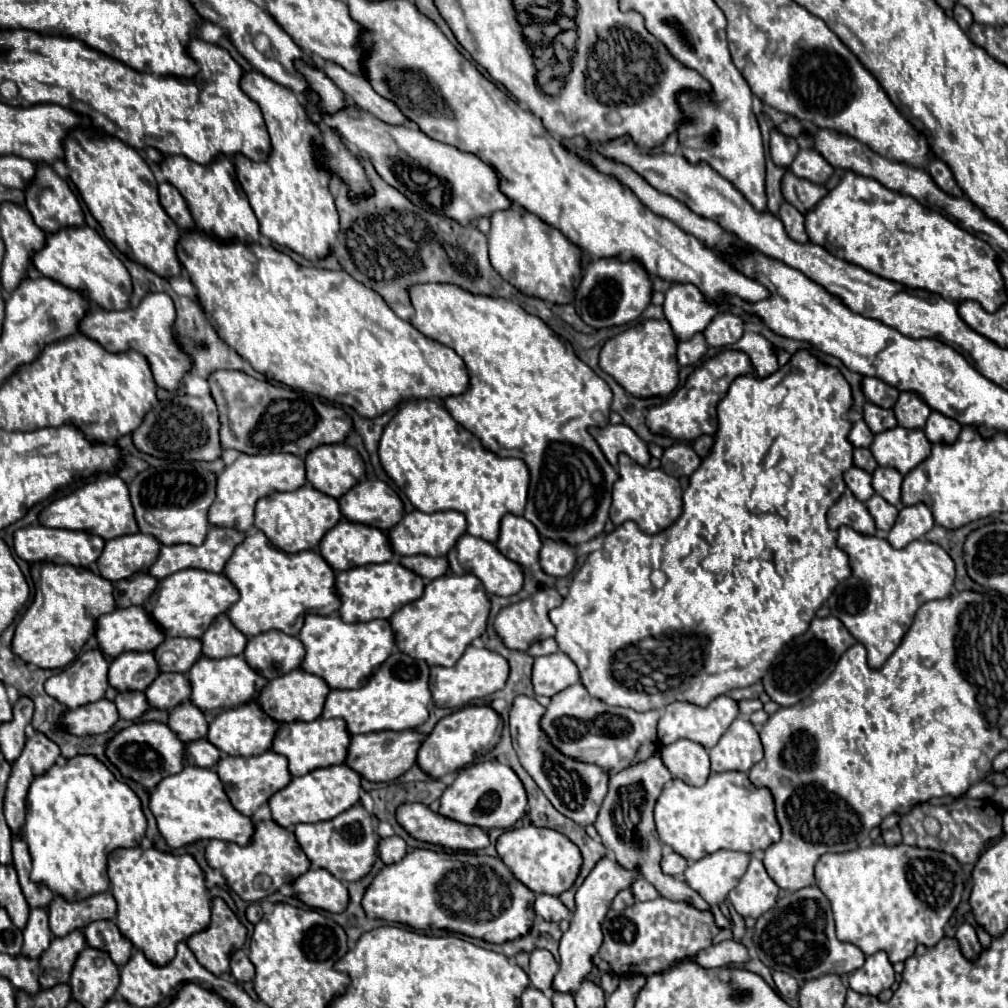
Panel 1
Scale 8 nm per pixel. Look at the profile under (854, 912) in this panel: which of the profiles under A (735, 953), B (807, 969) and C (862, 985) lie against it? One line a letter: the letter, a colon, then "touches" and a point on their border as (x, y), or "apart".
A: apart
B: touches (834, 923)
C: touches (886, 955)

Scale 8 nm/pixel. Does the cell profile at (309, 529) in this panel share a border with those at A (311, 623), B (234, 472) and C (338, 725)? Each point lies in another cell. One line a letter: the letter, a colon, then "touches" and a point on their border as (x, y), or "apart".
A: apart
B: touches (270, 494)
C: apart

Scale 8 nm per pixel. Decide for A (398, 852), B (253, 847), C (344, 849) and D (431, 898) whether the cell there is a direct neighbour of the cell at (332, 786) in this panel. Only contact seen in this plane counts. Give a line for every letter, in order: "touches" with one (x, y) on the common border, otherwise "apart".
A: apart
B: touches (281, 825)
C: touches (327, 819)
D: apart

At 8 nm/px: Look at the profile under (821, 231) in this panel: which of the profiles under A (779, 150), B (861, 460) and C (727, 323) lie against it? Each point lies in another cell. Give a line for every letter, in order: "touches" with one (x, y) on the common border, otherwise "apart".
A: apart
B: apart
C: apart

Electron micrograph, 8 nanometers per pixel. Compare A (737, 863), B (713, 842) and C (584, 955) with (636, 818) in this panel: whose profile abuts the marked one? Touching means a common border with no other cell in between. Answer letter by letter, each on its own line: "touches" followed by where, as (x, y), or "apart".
A: touches (696, 892)
B: touches (653, 815)
C: touches (623, 866)

